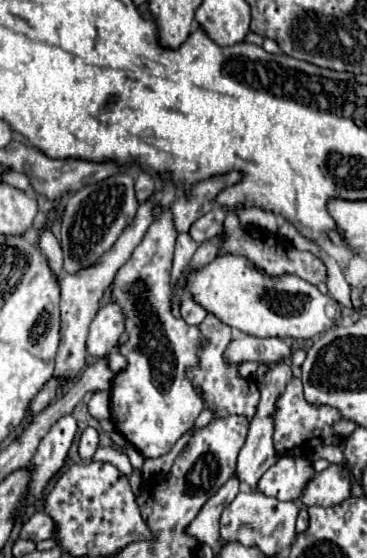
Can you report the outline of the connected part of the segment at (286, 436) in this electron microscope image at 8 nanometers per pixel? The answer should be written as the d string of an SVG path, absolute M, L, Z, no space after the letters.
M292 377L286 385L286 391L276 401L274 413L274 449L278 455L288 455L288 445L292 455L310 455L314 445L338 445L342 439L332 437L332 423L340 419L340 413L334 407L314 407L304 399L300 379Z

